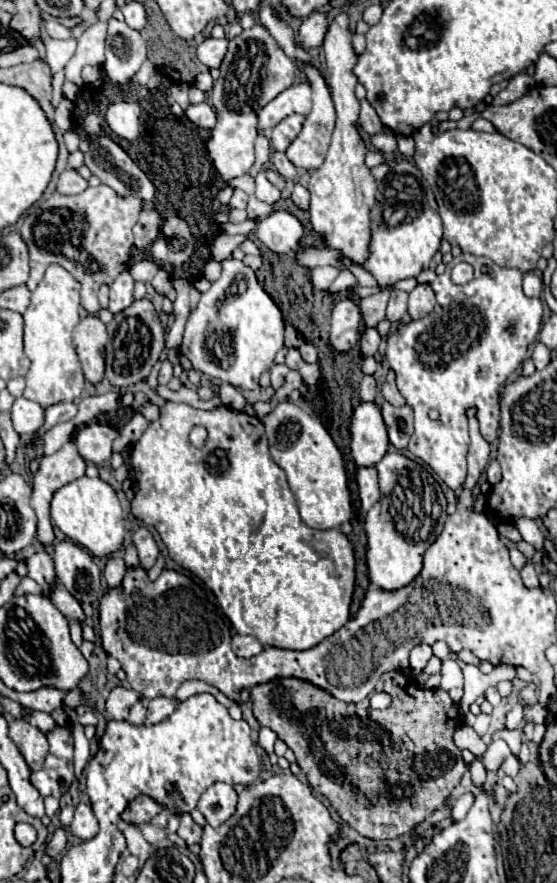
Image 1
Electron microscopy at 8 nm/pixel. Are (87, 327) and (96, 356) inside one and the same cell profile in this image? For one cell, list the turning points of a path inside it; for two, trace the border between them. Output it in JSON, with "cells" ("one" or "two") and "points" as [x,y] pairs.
{"cells":"one","points":[[91,342]]}

